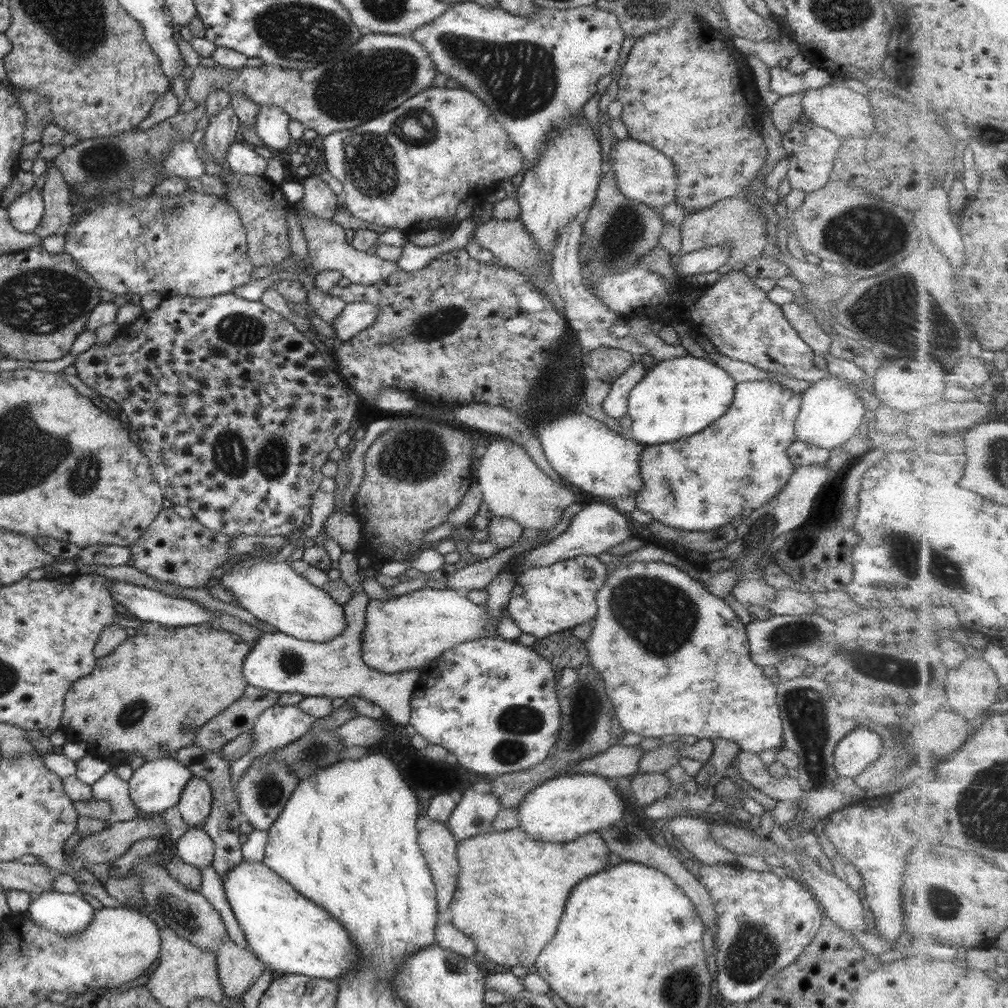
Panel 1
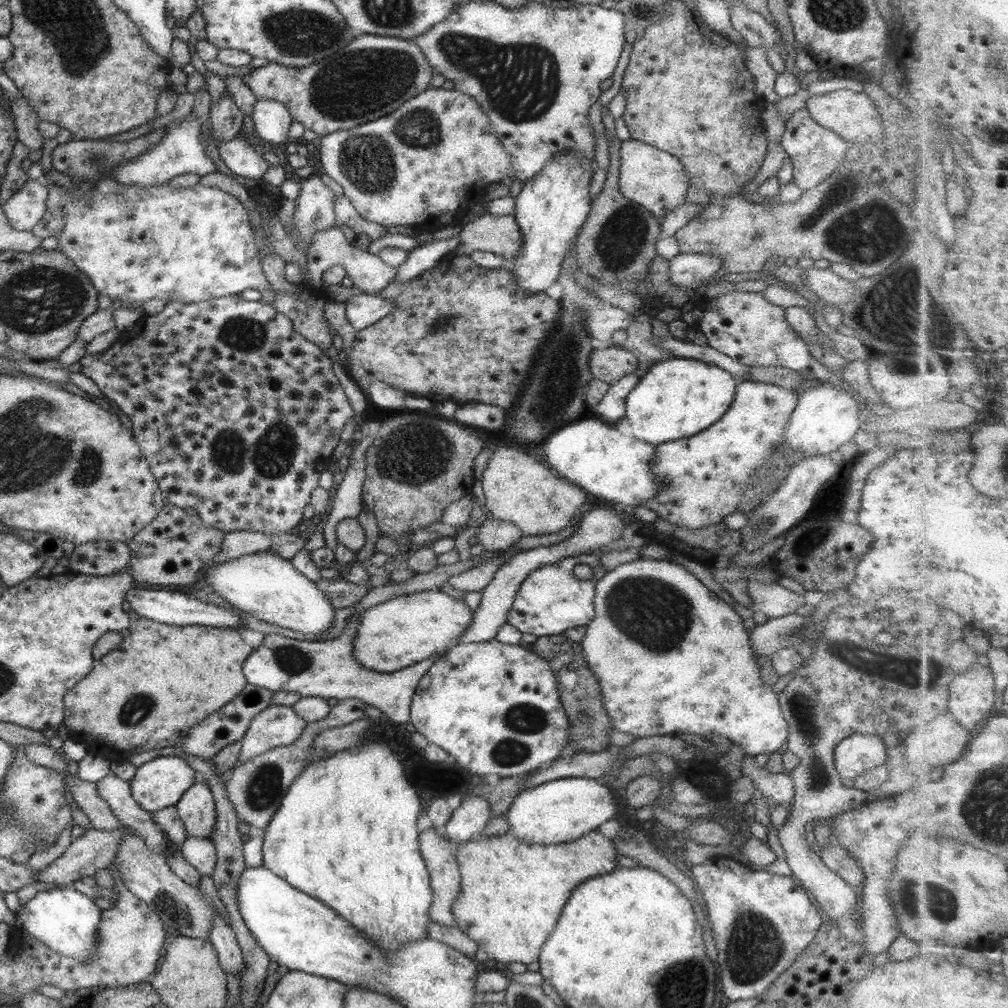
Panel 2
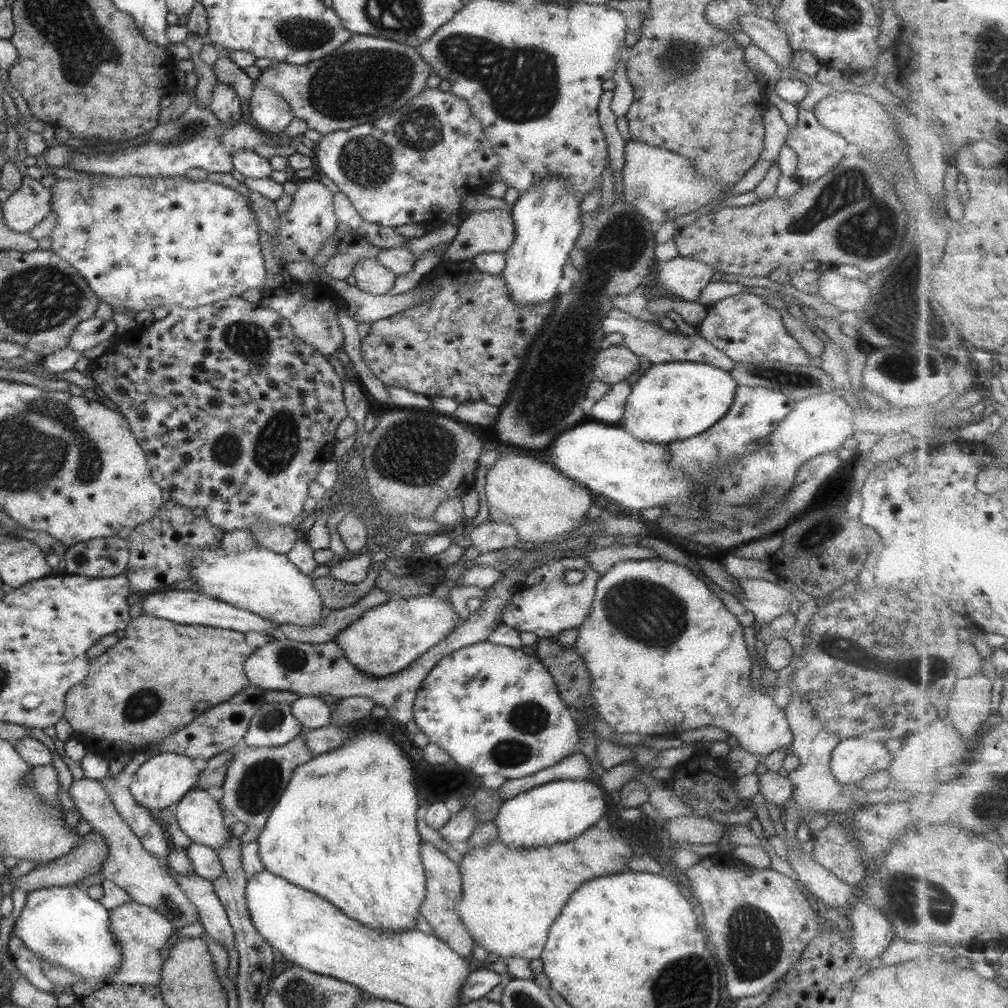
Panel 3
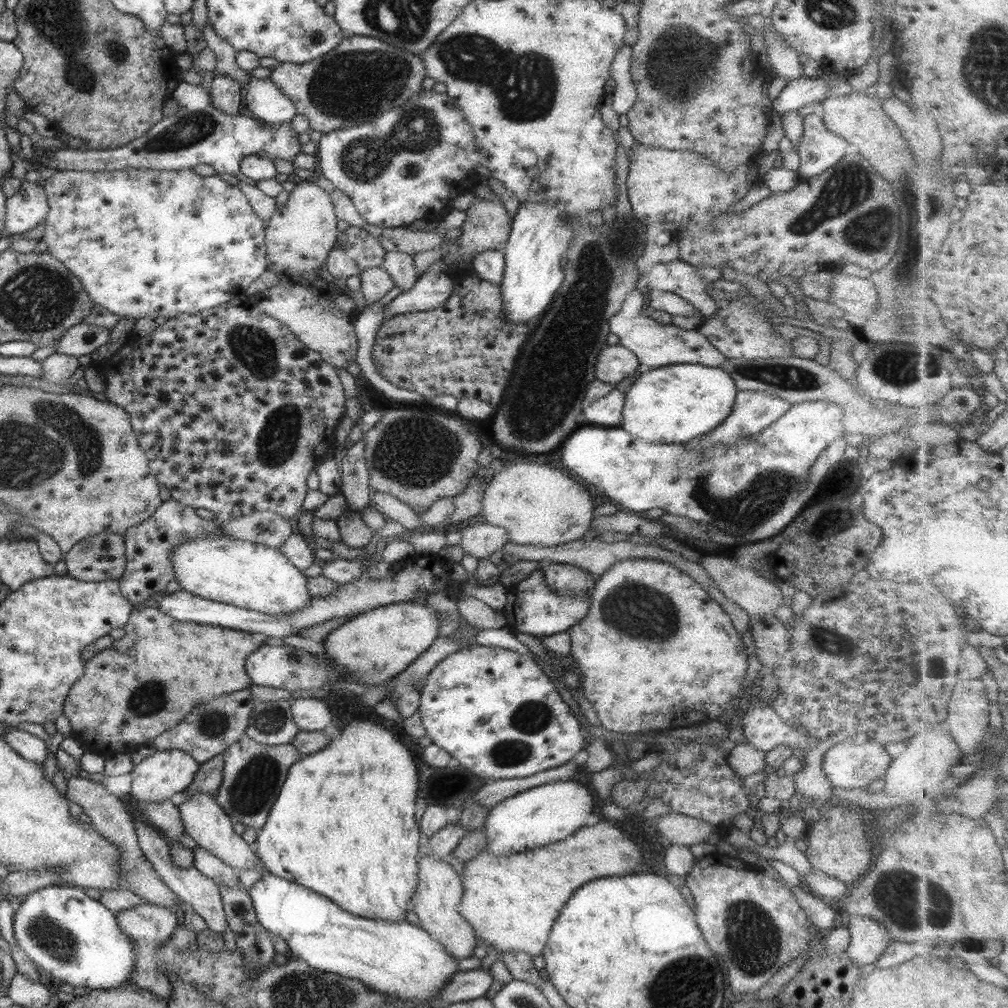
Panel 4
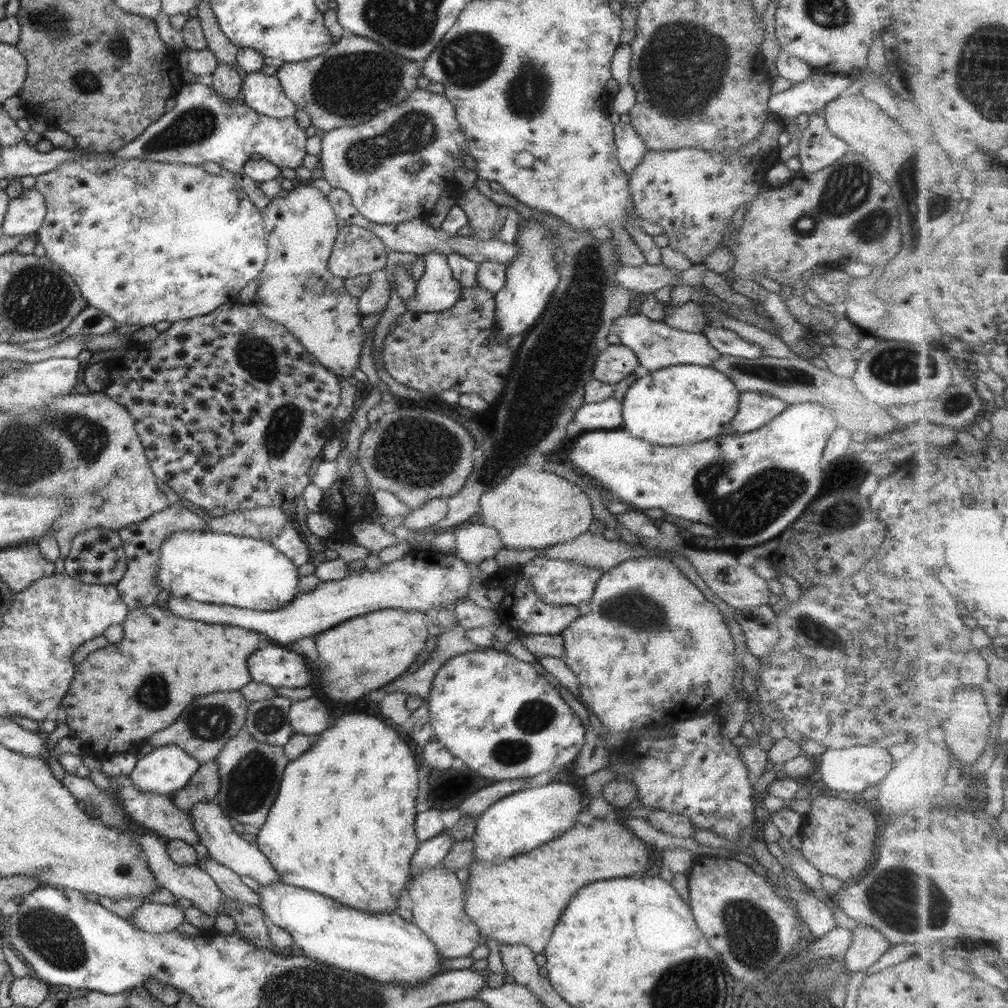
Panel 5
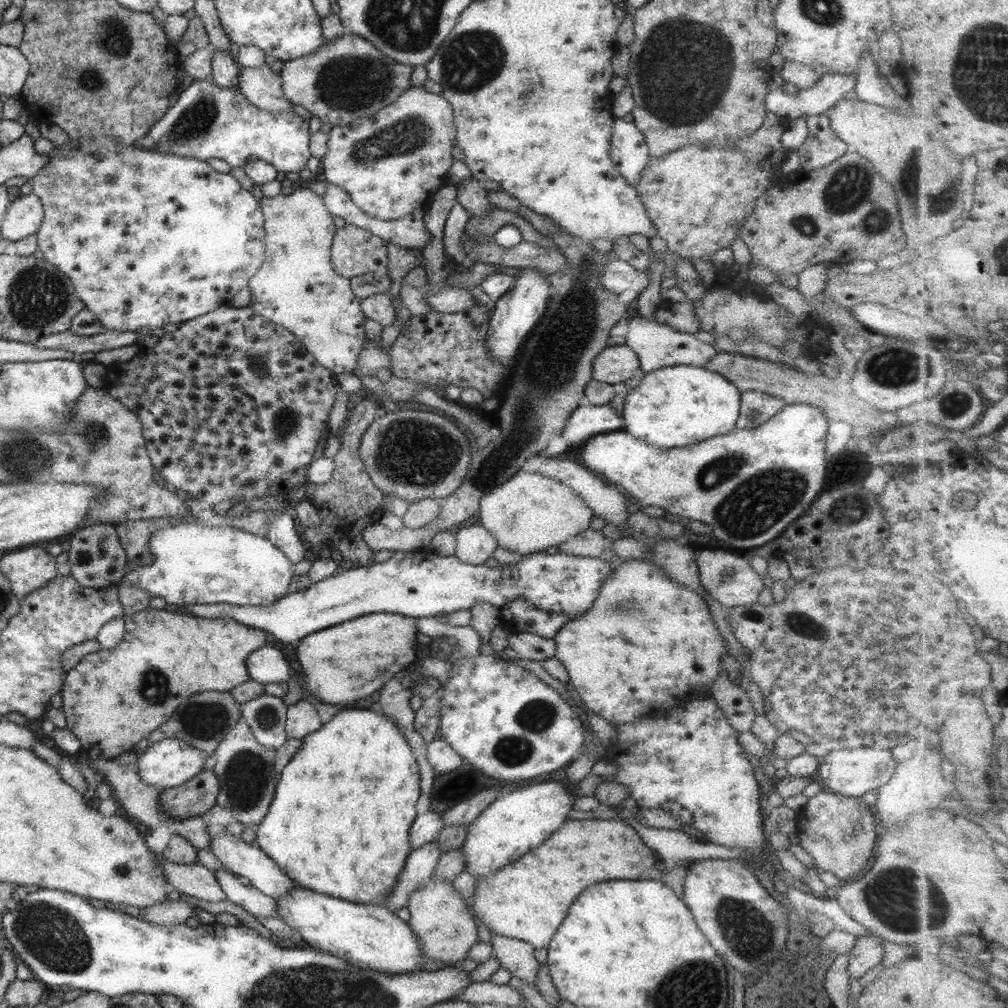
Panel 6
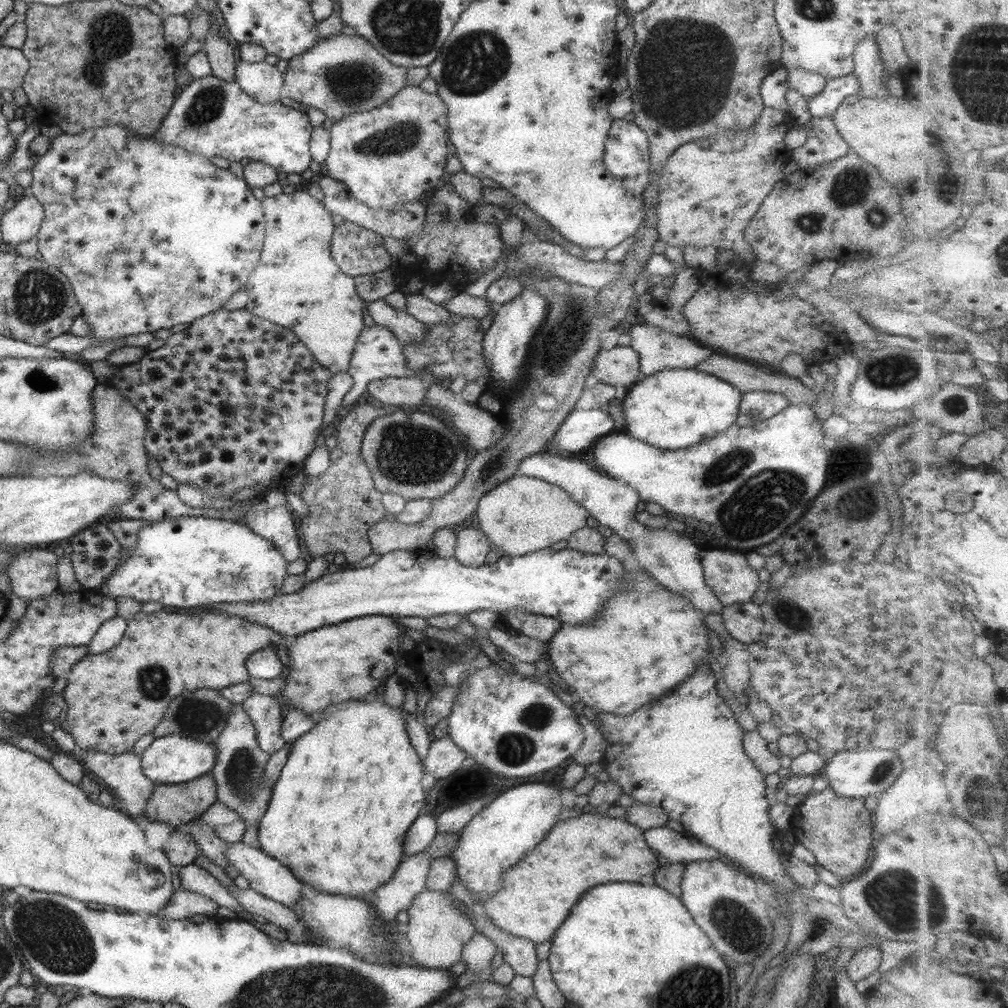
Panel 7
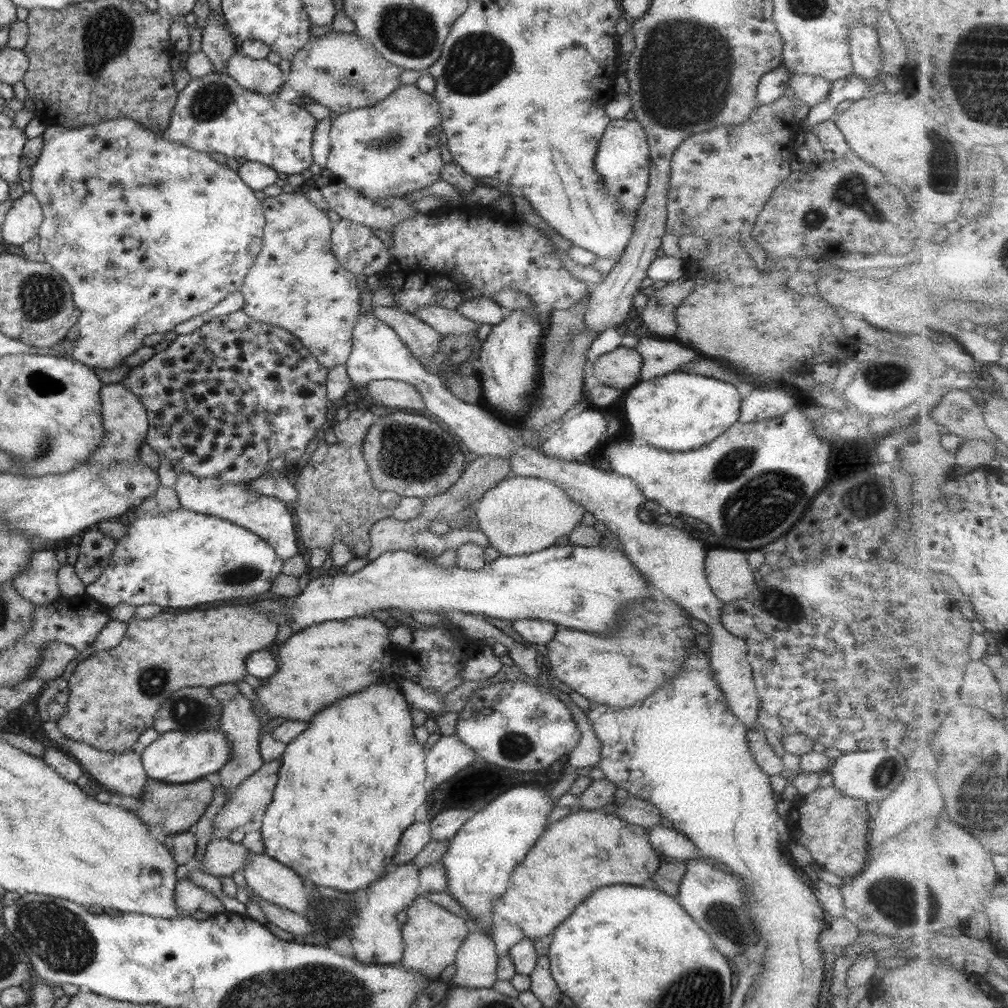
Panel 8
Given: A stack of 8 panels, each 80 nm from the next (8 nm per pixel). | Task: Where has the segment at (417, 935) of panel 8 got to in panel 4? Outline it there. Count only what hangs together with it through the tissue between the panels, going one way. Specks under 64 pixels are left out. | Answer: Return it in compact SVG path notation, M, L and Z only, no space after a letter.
M419 856L417 868L417 889L412 896L413 913L417 916L420 927L433 940L436 940L454 959L469 958L479 944L473 929L459 915L458 906L463 892L462 881L447 859Z

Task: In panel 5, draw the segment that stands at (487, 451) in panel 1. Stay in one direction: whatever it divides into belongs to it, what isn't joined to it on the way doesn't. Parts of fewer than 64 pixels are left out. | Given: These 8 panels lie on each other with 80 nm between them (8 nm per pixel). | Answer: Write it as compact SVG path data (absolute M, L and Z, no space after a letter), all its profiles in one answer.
M521 463L505 478L480 494L480 513L483 525L497 530L501 542L515 550L553 546L569 542L588 532L591 526L591 504L577 485L543 469L534 471Z

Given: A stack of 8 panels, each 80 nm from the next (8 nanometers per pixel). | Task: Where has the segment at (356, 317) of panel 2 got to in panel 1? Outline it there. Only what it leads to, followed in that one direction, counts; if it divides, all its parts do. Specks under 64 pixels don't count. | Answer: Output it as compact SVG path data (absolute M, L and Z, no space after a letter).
M368 302L345 303L338 316L330 322L334 342L342 343L361 332L376 315L376 306Z

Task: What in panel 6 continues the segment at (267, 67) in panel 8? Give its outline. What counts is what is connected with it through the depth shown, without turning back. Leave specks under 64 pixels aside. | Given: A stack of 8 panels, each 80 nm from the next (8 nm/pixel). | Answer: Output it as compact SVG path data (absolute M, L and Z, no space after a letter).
M265 63L257 68L239 69L238 91L259 110L291 111L292 104L284 97L280 86L280 75Z

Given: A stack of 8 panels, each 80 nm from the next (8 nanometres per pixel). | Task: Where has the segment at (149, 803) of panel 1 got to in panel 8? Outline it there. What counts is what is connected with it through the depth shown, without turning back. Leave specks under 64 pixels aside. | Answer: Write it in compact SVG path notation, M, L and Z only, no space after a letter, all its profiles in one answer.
M201 730L191 733L169 731L158 737L140 753L140 761L148 778L163 783L181 784L203 778L217 772L225 764L229 752L225 735L215 730Z

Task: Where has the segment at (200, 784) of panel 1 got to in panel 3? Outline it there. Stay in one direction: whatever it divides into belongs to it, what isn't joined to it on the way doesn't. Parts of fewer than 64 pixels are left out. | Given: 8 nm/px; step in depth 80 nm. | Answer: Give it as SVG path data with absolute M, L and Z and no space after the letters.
M191 787L176 802L174 813L179 828L191 843L203 844L217 852L230 837L223 826L219 802L211 799L205 789Z

